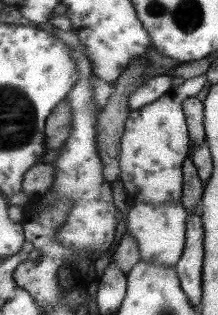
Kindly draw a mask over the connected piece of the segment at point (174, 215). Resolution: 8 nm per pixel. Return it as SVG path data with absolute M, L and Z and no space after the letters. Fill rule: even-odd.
M136 201L134 206L128 207L126 218L124 218L121 211L119 211L119 214L118 220L126 222L128 234L134 236L136 242L138 242L142 262L154 262L154 264L162 264L162 266L176 266L186 247L188 211L184 208L182 202L154 207Z

